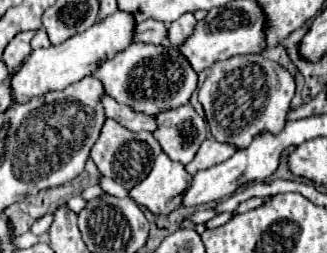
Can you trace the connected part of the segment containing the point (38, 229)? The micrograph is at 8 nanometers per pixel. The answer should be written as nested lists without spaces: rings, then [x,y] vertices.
[[[50,212],[50,214],[46,214],[46,216],[38,219],[31,227],[31,232],[37,236],[46,234],[48,232],[48,226],[52,224],[52,214],[54,212]]]

